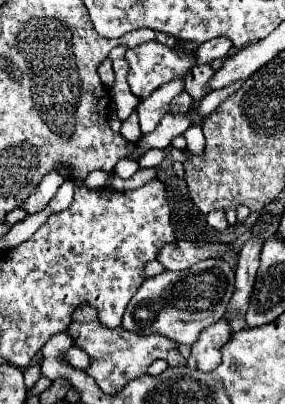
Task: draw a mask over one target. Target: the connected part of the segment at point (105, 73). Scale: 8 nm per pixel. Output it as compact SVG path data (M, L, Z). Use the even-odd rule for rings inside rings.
M106 59L104 63L98 65L98 75L100 75L102 83L104 83L108 89L112 89L112 85L114 85L114 71L112 71L110 59Z

